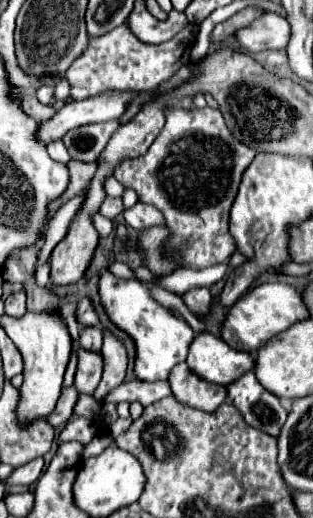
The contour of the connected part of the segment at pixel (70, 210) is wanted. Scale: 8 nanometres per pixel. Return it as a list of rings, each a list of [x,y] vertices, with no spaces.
[[[86,190],[65,203],[50,220],[45,242],[38,253],[36,271],[49,260],[55,246],[67,234],[71,222],[81,208]]]

